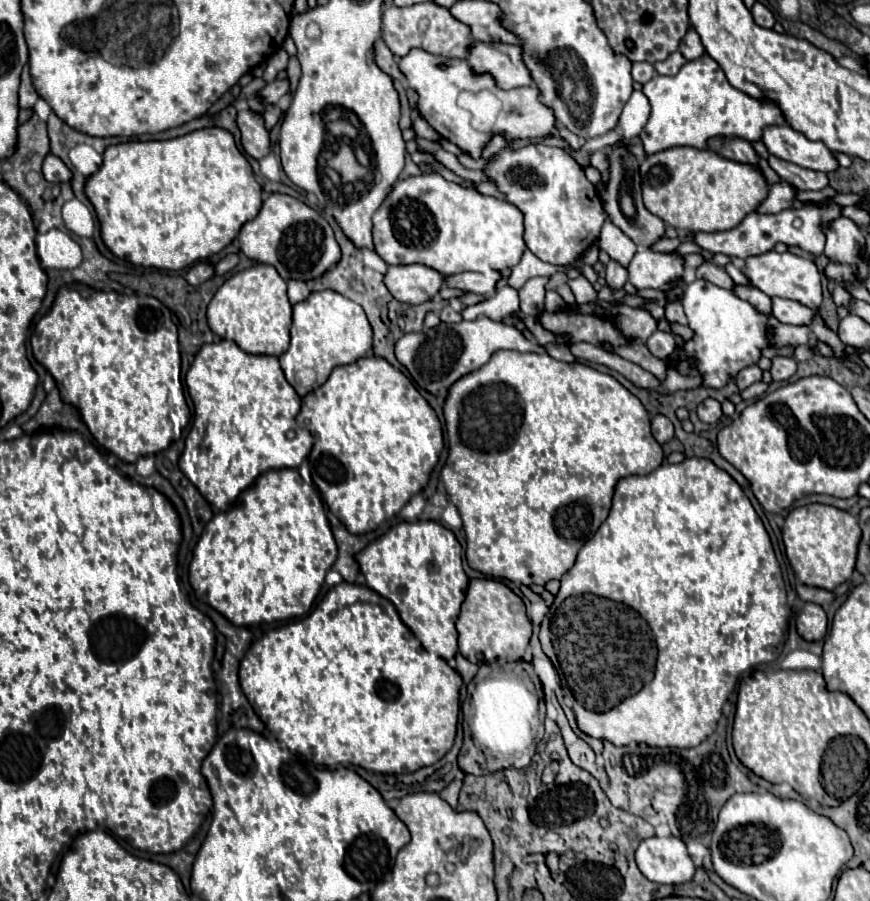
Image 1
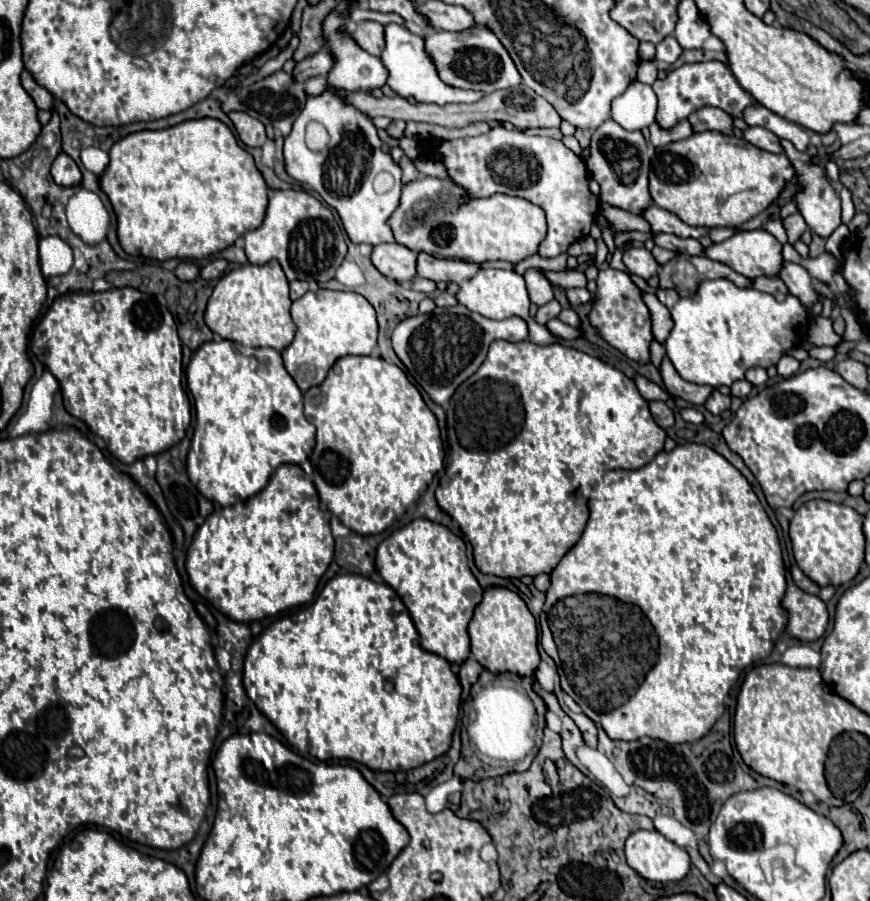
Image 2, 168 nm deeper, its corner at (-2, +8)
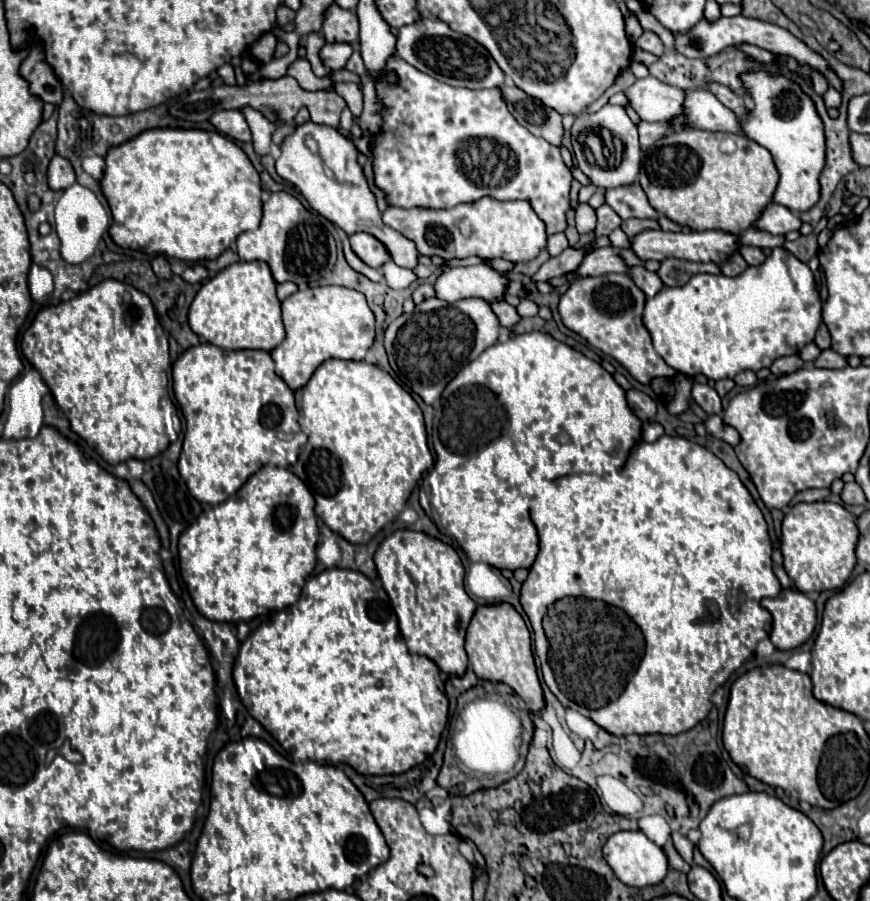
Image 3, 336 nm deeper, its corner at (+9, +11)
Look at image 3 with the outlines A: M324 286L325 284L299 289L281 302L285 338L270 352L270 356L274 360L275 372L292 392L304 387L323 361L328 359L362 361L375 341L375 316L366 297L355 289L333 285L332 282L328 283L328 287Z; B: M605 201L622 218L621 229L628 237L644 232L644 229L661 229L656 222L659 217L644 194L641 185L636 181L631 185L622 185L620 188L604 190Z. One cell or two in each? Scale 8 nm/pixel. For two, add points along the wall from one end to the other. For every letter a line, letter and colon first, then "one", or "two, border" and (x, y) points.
A: one
B: two, border (623, 220), (631, 216), (653, 218), (655, 220)

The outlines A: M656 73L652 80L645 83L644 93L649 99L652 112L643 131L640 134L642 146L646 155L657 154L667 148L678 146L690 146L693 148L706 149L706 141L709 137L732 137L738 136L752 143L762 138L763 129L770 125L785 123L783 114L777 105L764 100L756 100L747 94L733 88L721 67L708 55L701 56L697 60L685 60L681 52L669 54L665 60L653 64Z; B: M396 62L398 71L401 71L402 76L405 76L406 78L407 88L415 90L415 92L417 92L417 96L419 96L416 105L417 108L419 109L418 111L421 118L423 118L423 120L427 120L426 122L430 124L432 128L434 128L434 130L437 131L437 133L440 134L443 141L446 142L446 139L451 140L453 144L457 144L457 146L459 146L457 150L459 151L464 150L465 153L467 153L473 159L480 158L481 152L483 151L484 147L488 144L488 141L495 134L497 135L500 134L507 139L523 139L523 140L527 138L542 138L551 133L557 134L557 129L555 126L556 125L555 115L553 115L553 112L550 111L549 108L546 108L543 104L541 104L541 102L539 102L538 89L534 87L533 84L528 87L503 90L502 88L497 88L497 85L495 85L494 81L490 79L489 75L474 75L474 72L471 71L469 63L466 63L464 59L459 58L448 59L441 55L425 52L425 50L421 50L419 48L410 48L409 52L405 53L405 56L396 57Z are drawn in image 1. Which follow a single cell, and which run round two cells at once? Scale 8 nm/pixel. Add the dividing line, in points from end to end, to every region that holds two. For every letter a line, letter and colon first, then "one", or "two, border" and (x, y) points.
A: two, border (688, 61), (673, 75), (656, 73)
B: one

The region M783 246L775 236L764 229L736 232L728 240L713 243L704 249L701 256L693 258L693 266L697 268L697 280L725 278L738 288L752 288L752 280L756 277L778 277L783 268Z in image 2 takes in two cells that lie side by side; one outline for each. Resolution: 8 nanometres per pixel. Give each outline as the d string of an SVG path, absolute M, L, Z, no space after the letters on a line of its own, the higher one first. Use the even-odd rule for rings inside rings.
M764 229L740 231L736 232L734 236L731 236L728 240L720 241L720 243L713 243L709 248L704 249L703 256L713 261L722 262L727 264L729 268L742 274L750 280L754 280L756 277L778 277L780 269L783 268L783 246L775 236L772 236Z
M698 256L693 258L693 266L697 268L697 280L725 278L733 282L738 288L752 288L752 280L738 274L735 270L729 268L727 264L707 259L706 256Z

